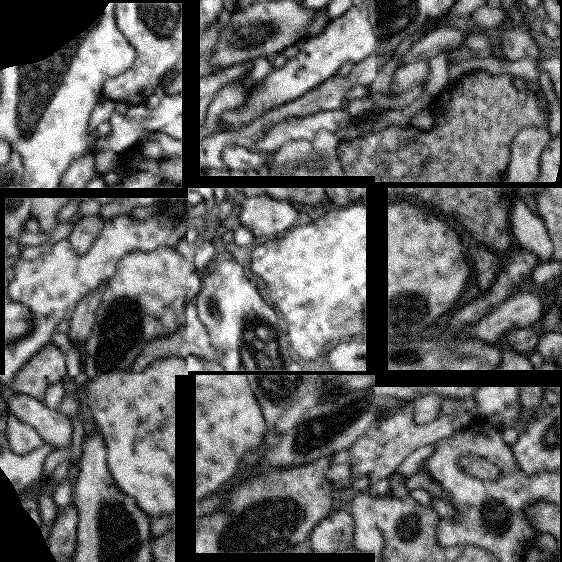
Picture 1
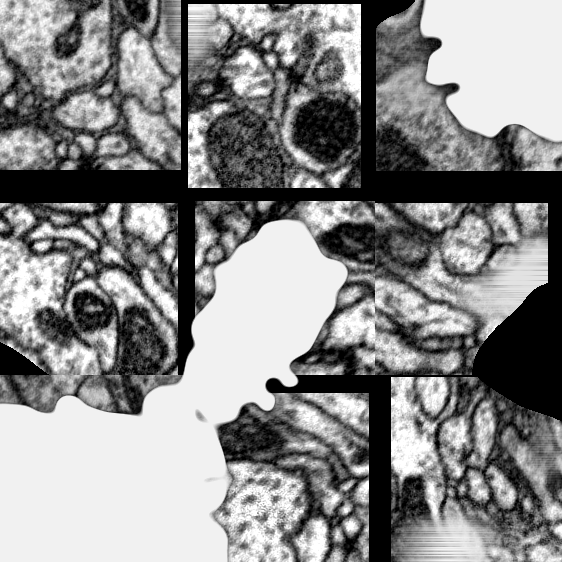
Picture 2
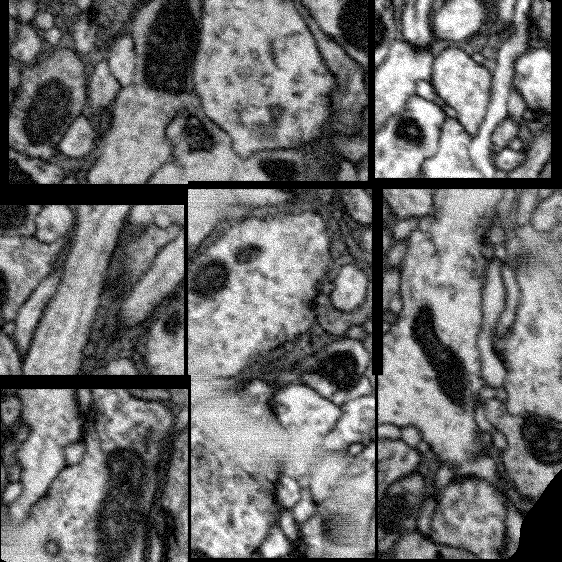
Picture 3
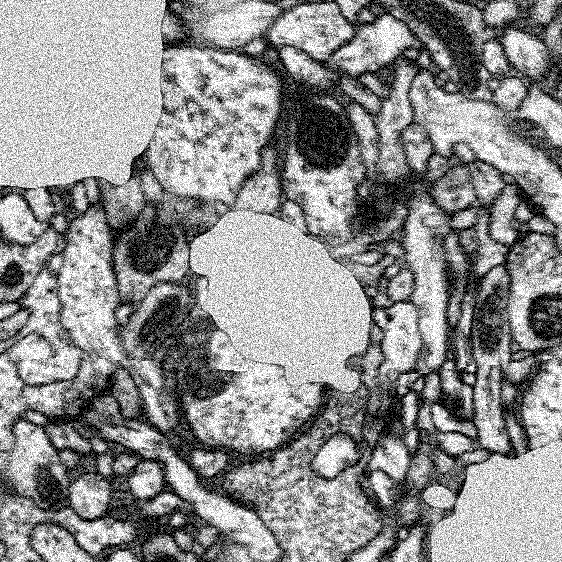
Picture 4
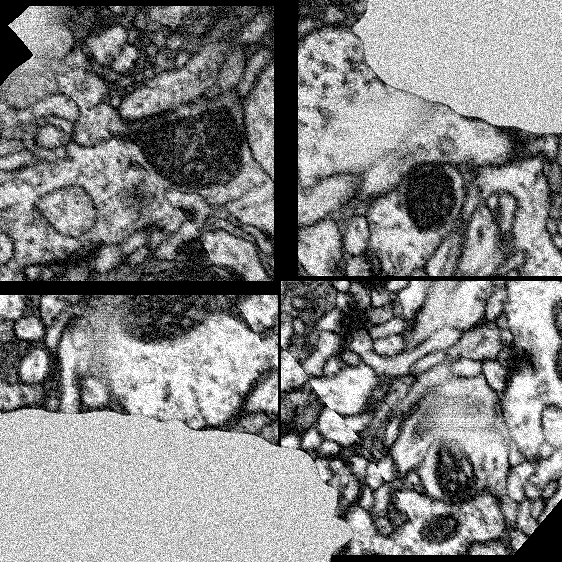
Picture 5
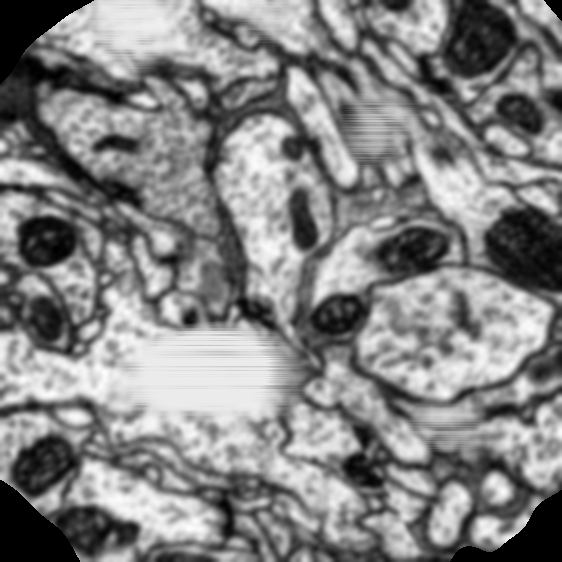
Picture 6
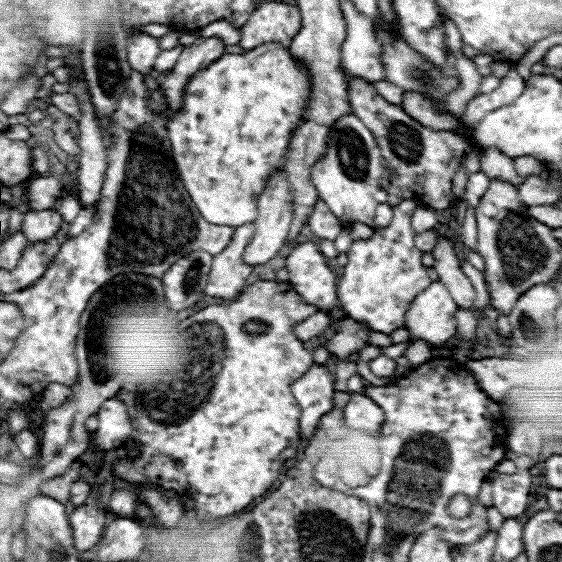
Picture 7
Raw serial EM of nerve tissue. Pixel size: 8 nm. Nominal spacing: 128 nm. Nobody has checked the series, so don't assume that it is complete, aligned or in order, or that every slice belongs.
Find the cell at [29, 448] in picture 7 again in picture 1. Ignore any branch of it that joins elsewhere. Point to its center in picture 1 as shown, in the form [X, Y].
[531, 392]

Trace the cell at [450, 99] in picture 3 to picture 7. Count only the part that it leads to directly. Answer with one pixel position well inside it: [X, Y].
[282, 22]

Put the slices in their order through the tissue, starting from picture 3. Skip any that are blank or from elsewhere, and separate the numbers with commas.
3, 6, 1, 4, 5, 2, 7

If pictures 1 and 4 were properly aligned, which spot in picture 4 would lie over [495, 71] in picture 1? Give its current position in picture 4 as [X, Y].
[360, 561]

